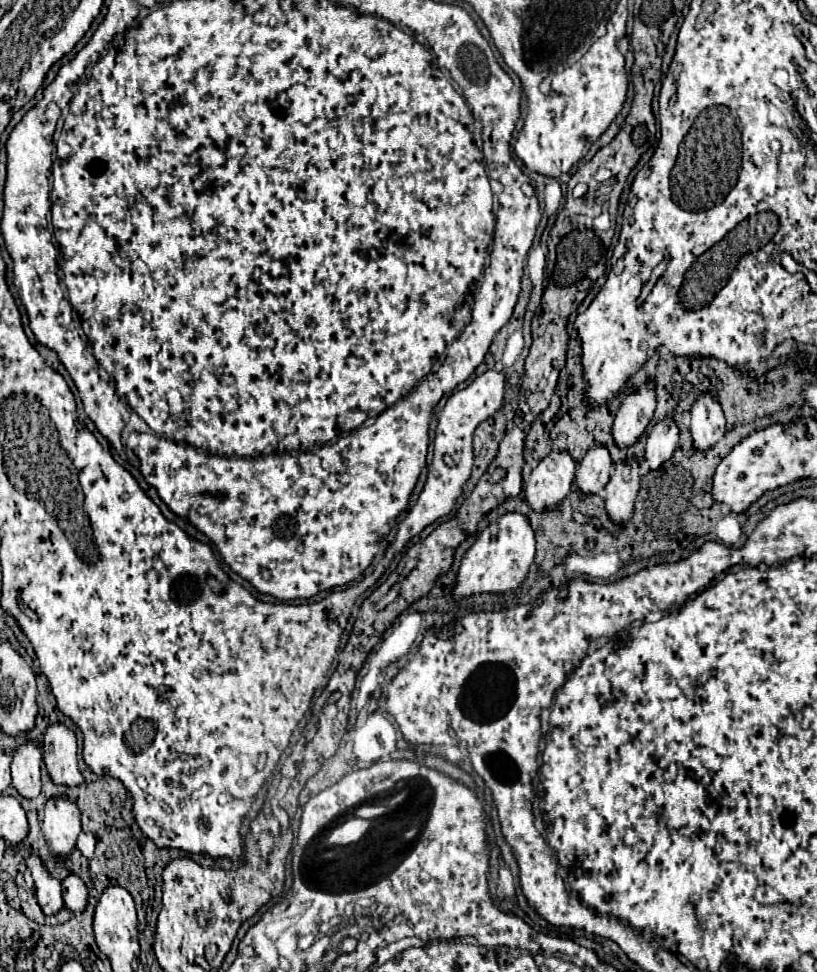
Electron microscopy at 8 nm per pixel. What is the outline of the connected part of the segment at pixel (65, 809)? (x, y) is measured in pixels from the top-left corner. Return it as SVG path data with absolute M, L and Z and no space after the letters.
M50 798L44 810L42 834L48 850L56 858L68 856L76 848L76 838L82 832L78 806L68 798Z

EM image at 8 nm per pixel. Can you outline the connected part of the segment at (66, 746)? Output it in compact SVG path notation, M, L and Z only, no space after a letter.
M52 724L44 736L44 764L54 784L80 786L84 782L76 758L76 734L64 724Z

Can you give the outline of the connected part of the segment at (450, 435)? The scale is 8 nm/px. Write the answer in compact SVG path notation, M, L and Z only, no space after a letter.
M486 370L484 374L476 376L470 386L456 390L446 400L438 416L438 428L436 428L436 438L434 438L434 458L432 458L432 464L428 466L428 480L416 504L410 508L408 516L400 522L394 544L406 544L410 538L418 536L428 524L446 516L454 508L458 496L462 494L462 486L470 478L470 470L474 462L472 432L476 430L478 424L482 424L502 406L502 402L506 400L506 392L508 392L508 380L504 372Z

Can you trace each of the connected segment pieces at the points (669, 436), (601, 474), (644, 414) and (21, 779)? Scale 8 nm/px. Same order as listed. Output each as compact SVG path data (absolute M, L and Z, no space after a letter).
M668 418L668 422L658 422L650 434L646 444L646 462L650 470L658 470L666 460L672 458L676 446L678 446L678 426L674 418Z
M596 446L576 466L574 482L584 494L598 494L608 484L612 470L614 468L612 468L612 460L610 460L608 450L604 446Z
M644 386L640 394L634 392L624 396L624 402L612 424L614 444L618 448L634 446L638 438L644 434L646 426L650 424L654 408L656 408L656 398L652 398L652 386Z
M24 744L12 760L12 788L24 798L36 798L40 794L40 762L42 752L36 744Z

